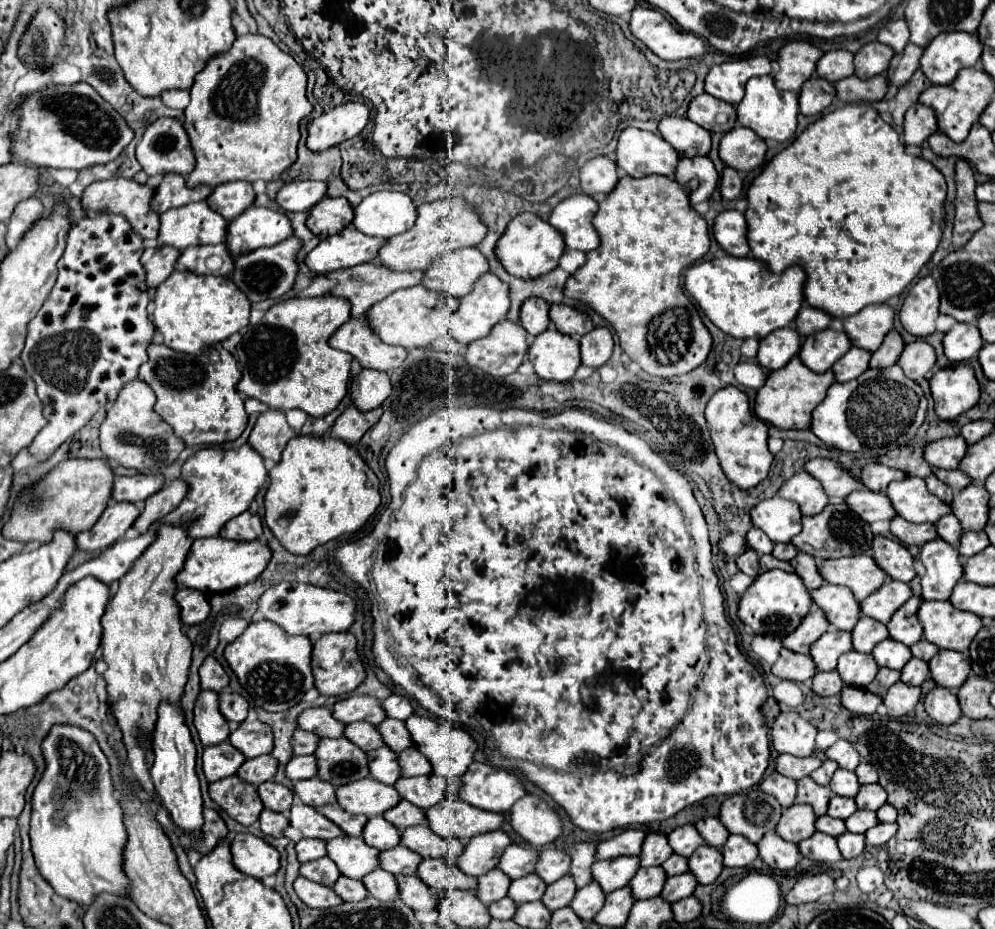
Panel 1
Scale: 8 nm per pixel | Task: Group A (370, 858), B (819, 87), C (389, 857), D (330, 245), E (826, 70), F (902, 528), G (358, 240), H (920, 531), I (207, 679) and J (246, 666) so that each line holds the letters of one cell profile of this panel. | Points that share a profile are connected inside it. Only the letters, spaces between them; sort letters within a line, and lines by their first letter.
A
B
C
D G
E
F H
I
J

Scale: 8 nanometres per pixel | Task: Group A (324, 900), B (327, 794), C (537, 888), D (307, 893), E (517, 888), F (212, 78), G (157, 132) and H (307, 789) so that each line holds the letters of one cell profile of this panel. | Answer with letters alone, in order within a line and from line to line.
A D
B H
C E
F
G

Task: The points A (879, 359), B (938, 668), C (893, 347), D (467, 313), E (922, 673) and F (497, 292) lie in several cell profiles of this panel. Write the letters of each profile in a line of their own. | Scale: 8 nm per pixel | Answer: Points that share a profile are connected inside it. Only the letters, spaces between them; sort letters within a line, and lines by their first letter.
A C
B
D F
E

